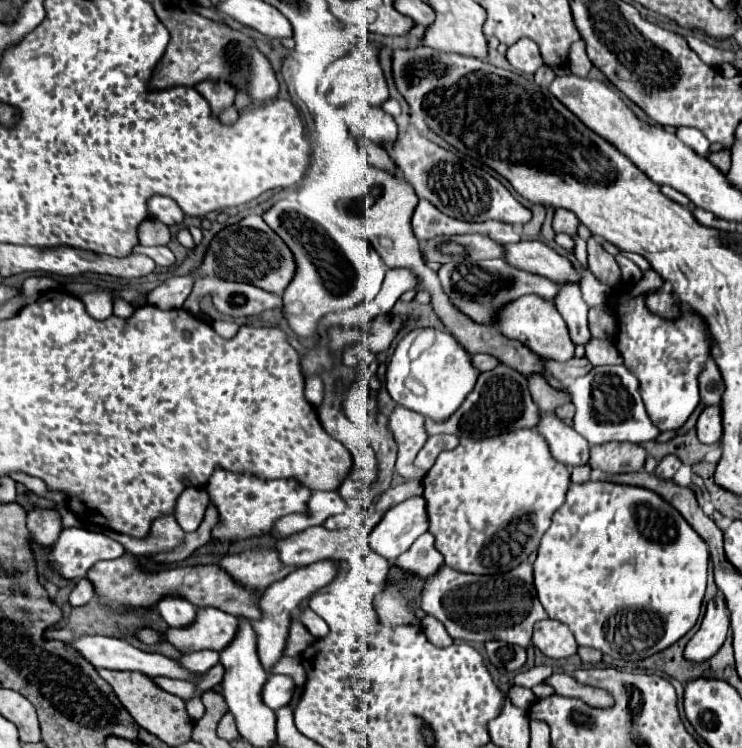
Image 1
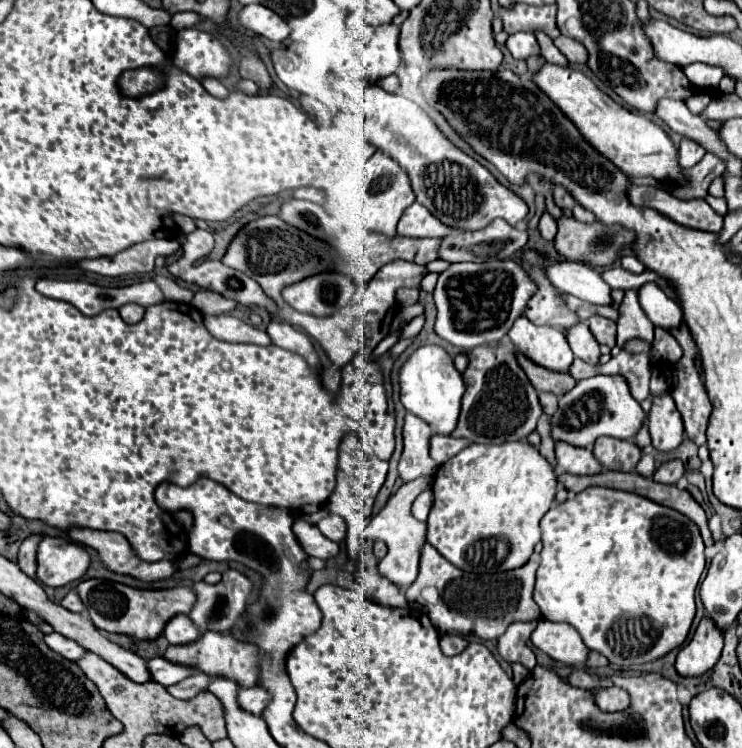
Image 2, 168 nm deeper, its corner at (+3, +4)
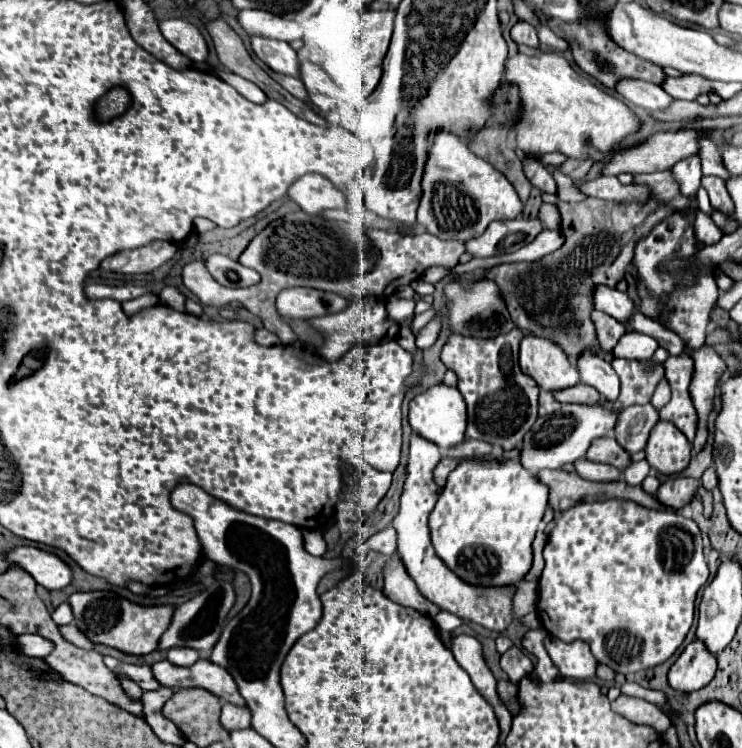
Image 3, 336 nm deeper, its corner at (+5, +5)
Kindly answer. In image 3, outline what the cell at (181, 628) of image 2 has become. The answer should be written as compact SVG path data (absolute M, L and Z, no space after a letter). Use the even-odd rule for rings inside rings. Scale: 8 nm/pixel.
M171 648L167 652L167 660L171 664L177 664L177 666L189 666L195 660L199 660L199 656L201 654L197 650L193 650L193 648Z

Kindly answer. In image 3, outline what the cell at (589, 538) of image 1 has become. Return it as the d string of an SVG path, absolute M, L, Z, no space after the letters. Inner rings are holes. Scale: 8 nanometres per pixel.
M605 500L605 502L583 502L583 504L575 504L573 508L561 512L555 518L555 528L549 534L549 540L543 548L543 556L545 556L545 568L543 574L539 578L539 600L537 600L537 614L541 618L543 628L561 638L563 642L573 642L577 638L581 638L583 642L587 642L591 646L593 656L601 662L607 664L611 670L615 672L639 672L645 668L653 668L661 662L665 662L667 658L673 656L673 652L683 644L691 622L693 622L693 612L695 612L695 598L699 588L707 582L709 578L709 568L703 556L703 542L701 542L701 532L697 528L697 524L691 518L681 516L681 512L667 512L667 510L653 510L653 508L645 508L639 506L635 502L629 500Z

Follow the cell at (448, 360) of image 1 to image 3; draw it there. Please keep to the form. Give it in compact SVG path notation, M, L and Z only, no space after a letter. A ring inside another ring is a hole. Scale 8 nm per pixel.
M443 382L427 388L425 392L417 394L409 402L409 424L413 432L421 434L423 438L435 442L441 450L455 446L465 440L465 424L467 424L467 410L461 392L455 386L447 386Z

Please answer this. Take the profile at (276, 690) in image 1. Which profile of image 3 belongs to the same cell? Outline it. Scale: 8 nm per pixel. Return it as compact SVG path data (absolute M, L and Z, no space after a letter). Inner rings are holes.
M223 704L223 714L221 714L221 724L231 732L233 728L249 728L251 726L251 712L247 706L237 706L237 704Z

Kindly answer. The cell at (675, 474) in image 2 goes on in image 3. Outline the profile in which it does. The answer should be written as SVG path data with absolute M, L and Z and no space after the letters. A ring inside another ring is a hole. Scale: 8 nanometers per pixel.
M667 478L659 490L657 490L657 500L661 500L661 504L671 506L675 510L683 508L685 502L689 502L695 494L695 490L699 488L699 480L695 478Z

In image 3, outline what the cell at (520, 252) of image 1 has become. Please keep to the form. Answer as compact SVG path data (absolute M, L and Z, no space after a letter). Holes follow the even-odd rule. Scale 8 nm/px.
M597 284L593 288L593 308L613 316L615 320L621 320L621 324L625 324L625 320L629 318L629 312L635 312L633 302L629 300L627 294L615 288L609 288L605 284Z

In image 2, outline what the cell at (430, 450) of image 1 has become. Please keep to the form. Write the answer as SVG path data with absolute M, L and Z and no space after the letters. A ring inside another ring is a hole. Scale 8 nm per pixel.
M433 435L431 437L431 457L443 465L445 461L449 461L451 457L455 457L455 453L463 451L465 447L469 447L471 443L467 439L455 439L455 437L443 437L443 435Z

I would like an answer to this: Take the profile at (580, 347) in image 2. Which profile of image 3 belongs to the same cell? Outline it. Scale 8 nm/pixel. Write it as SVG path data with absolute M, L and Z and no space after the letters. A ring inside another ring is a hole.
M593 348L581 352L577 358L577 368L581 374L581 382L597 388L603 398L615 402L619 394L619 378L613 372L611 364L601 358L601 354L597 354Z

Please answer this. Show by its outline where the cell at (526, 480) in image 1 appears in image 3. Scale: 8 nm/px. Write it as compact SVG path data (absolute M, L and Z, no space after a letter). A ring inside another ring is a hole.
M477 456L461 460L449 474L439 500L429 516L431 542L437 556L465 582L475 586L517 584L531 568L531 544L539 530L539 522L547 508L549 488L535 472L523 468L519 460L499 460L493 456Z

